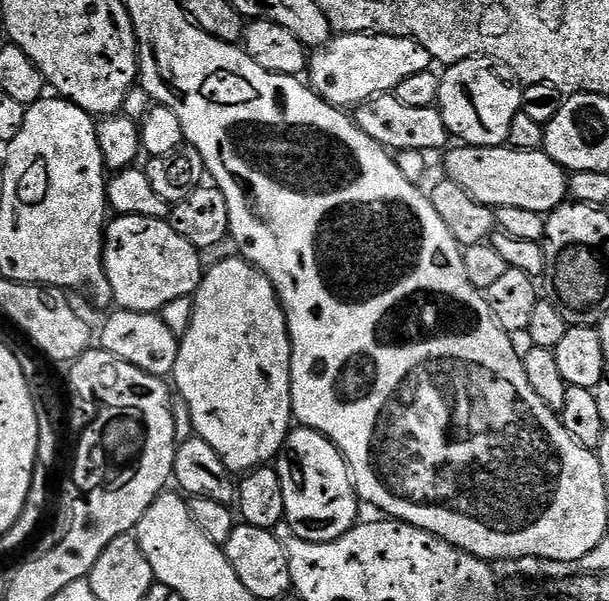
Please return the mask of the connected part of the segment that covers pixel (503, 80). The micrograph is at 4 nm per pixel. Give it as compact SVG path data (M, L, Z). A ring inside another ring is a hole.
M471 57L447 66L440 77L440 100L438 108L453 138L461 137L464 145L475 145L482 149L494 149L503 146L510 135L510 123L514 115L522 111L522 89L519 84L493 57Z

